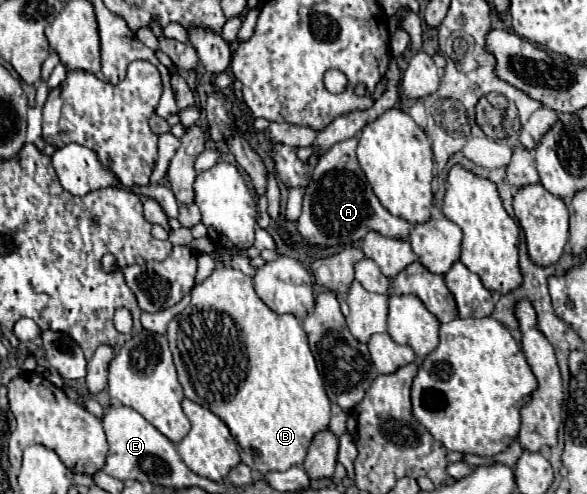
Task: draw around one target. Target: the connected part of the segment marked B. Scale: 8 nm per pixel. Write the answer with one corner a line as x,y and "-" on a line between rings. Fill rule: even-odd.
218,265
204,283
192,289
190,305
170,321
166,339
184,395
210,409
228,425
232,437
242,447
240,457
248,467
266,475
304,463
314,435
328,429
330,401
302,323
294,315
278,315
268,309
256,295
252,277
232,267

